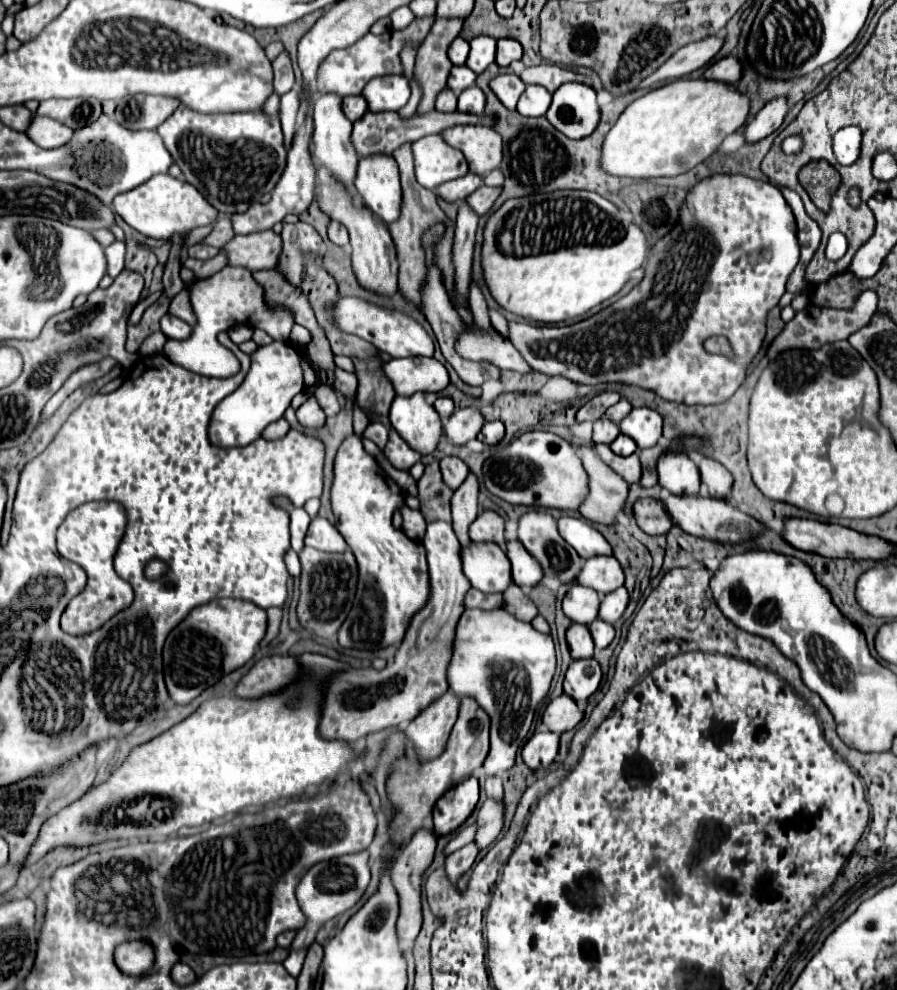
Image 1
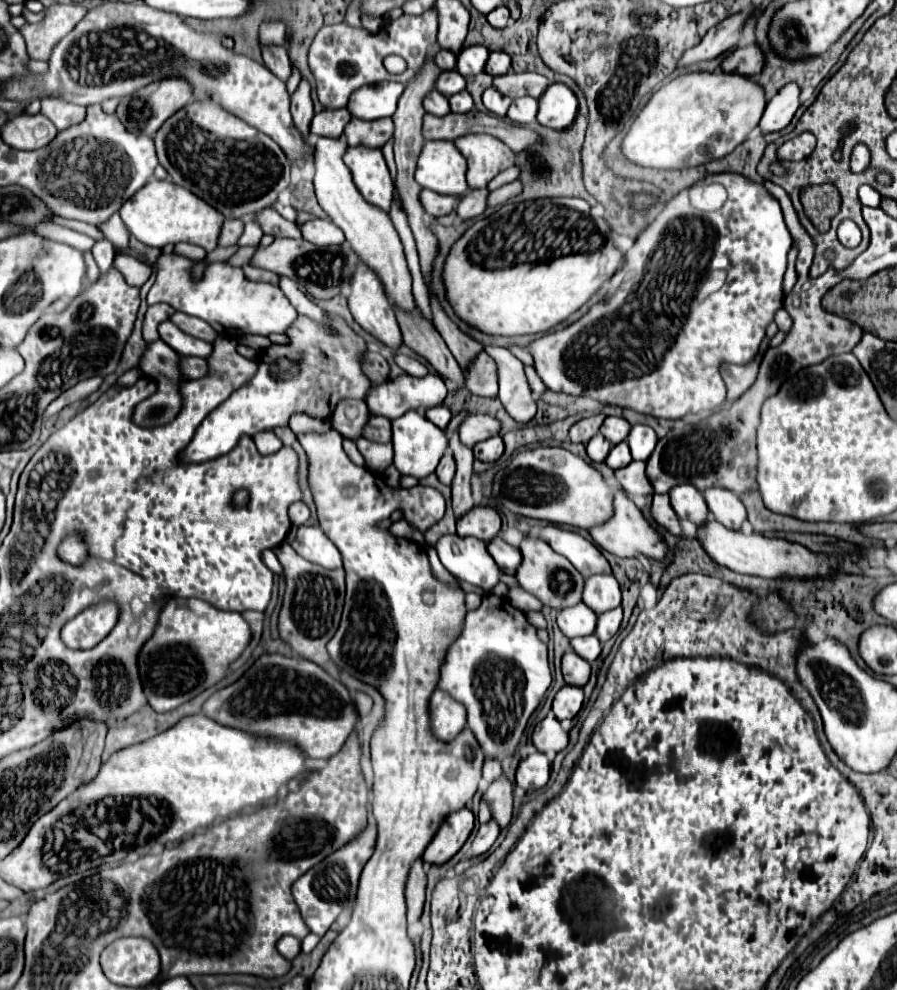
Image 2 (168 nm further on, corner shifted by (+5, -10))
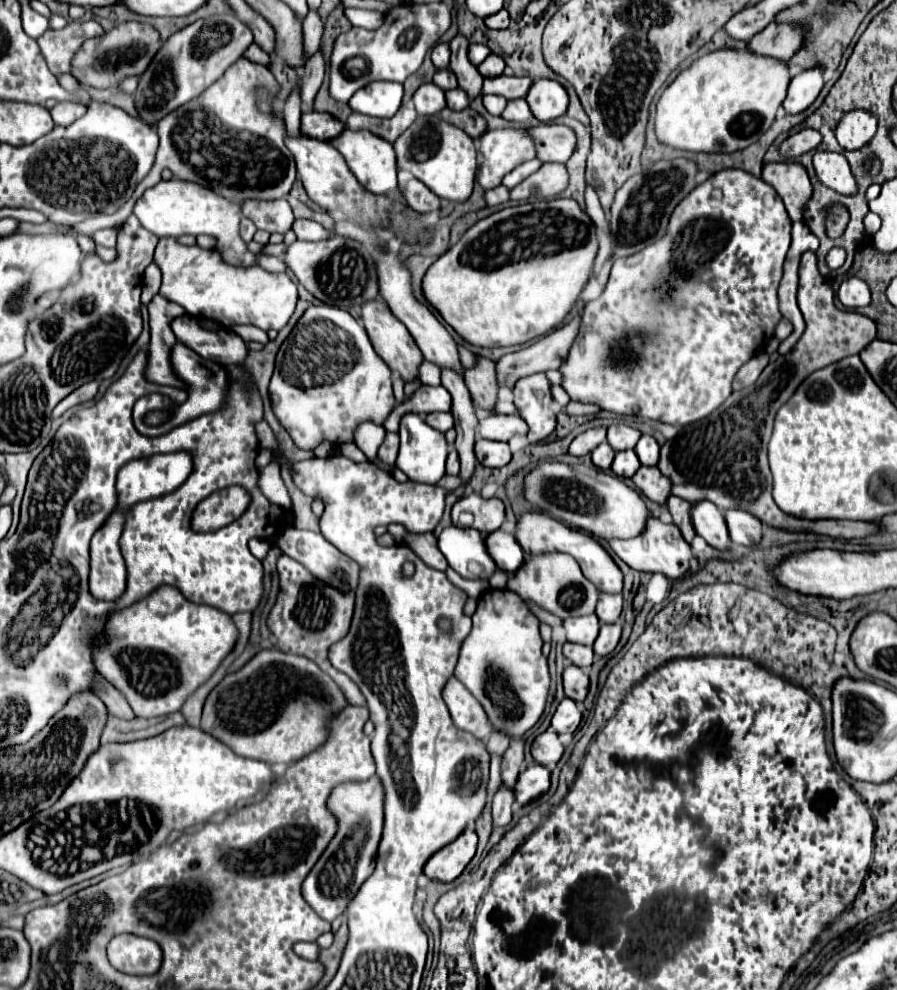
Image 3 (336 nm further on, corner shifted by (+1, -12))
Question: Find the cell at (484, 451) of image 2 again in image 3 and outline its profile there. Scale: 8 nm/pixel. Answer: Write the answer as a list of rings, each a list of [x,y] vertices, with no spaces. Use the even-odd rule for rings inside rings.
[[[477,439],[475,443],[477,461],[485,467],[503,467],[511,461],[511,451],[507,443],[489,441],[489,439]]]

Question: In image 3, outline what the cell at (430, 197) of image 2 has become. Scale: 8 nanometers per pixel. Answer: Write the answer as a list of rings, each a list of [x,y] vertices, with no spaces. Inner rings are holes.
[[[409,179],[403,187],[401,193],[405,197],[405,201],[409,201],[409,207],[419,211],[419,213],[429,213],[429,211],[439,211],[439,197],[429,191],[423,183],[419,183],[417,179]]]

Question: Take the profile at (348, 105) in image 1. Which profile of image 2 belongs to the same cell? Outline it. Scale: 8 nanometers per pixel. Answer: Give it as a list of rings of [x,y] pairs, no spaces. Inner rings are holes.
[[[327,109],[313,117],[311,121],[311,133],[313,135],[325,135],[325,137],[341,137],[345,125],[353,119],[353,115],[347,109]]]

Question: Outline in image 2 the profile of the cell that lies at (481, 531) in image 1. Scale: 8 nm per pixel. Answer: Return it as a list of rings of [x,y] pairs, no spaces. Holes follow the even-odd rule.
[[[473,507],[467,515],[457,521],[459,537],[477,537],[485,543],[497,537],[501,529],[501,517],[491,507]]]

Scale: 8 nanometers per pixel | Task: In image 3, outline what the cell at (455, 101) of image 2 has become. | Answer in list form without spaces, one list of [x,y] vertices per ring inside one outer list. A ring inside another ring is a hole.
[[[461,89],[445,91],[445,99],[447,99],[447,107],[449,107],[449,109],[459,111],[459,109],[469,107],[469,99],[467,99],[467,95],[465,95]]]

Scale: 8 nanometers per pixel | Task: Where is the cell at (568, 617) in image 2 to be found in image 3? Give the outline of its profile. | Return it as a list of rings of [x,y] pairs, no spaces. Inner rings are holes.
[[[595,615],[569,617],[563,621],[563,627],[567,631],[567,641],[571,643],[593,645],[599,635],[599,619]]]

